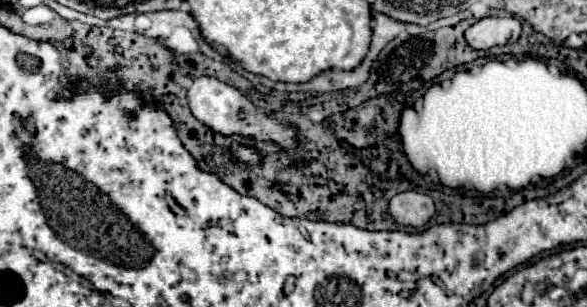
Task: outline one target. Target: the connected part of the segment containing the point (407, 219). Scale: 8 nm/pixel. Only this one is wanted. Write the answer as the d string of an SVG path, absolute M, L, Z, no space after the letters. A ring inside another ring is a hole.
M406 191L398 193L390 199L388 203L388 213L392 215L394 221L400 225L410 225L410 227L422 227L426 225L432 215L434 215L434 201L416 191Z

